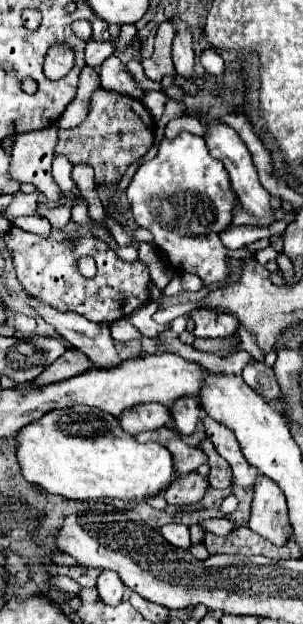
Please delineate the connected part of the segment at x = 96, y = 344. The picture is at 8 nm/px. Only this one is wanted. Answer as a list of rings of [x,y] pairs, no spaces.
[[[33,297],[29,303],[33,307],[37,307],[41,317],[53,329],[57,329],[59,335],[63,335],[65,339],[69,339],[71,345],[81,349],[93,361],[93,365],[97,369],[107,369],[107,367],[115,367],[121,363],[121,359],[113,347],[109,325],[93,323],[93,321],[85,319],[83,315],[73,313],[73,311],[61,313],[57,309],[51,309],[49,305],[33,299]]]

